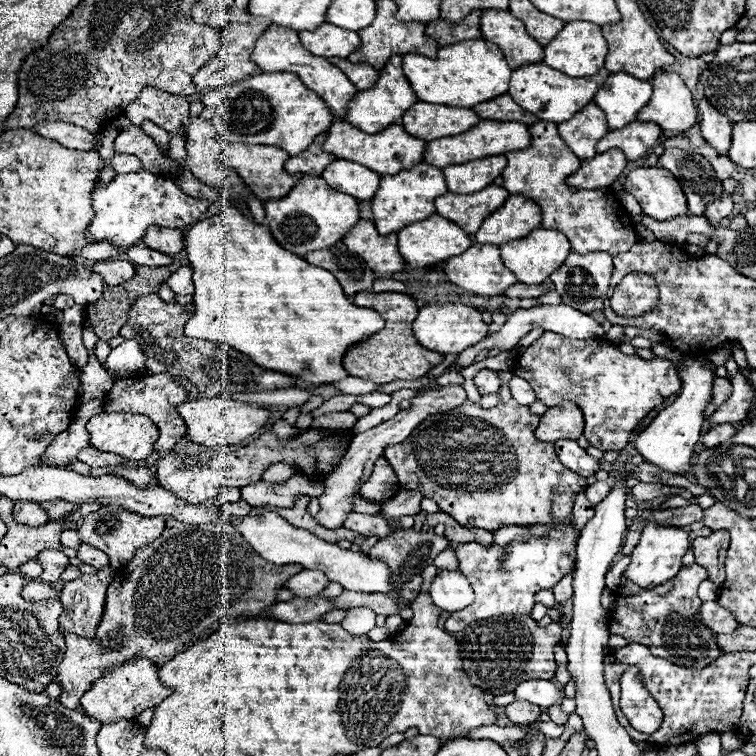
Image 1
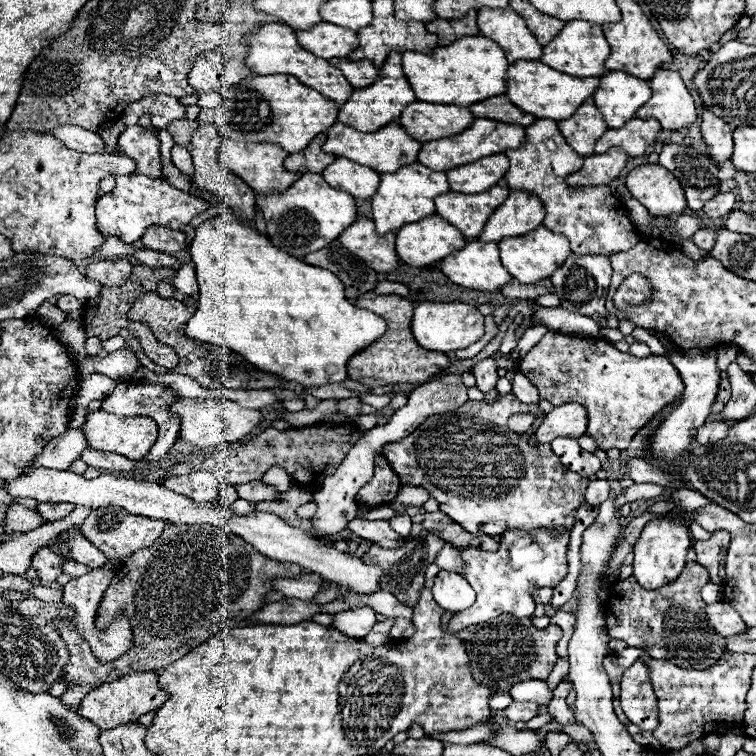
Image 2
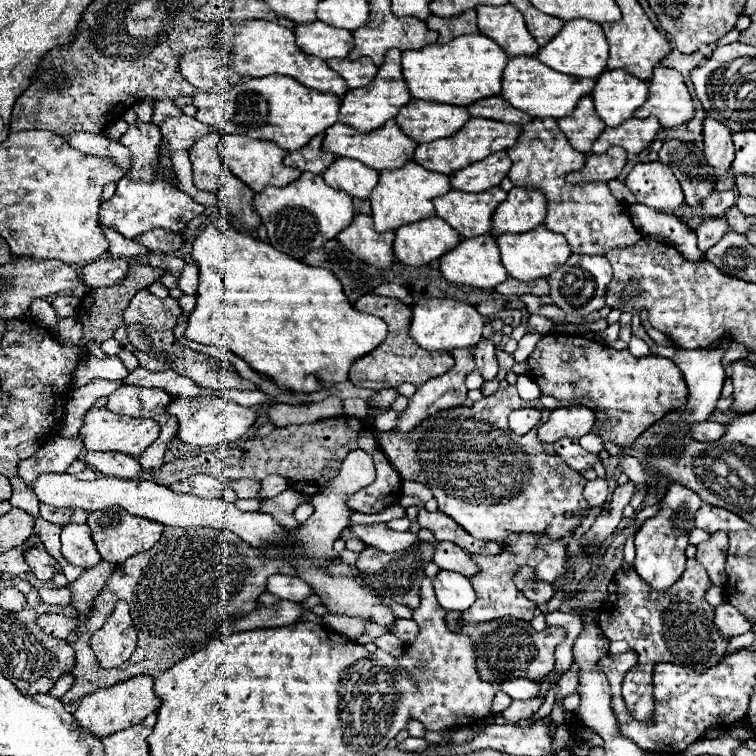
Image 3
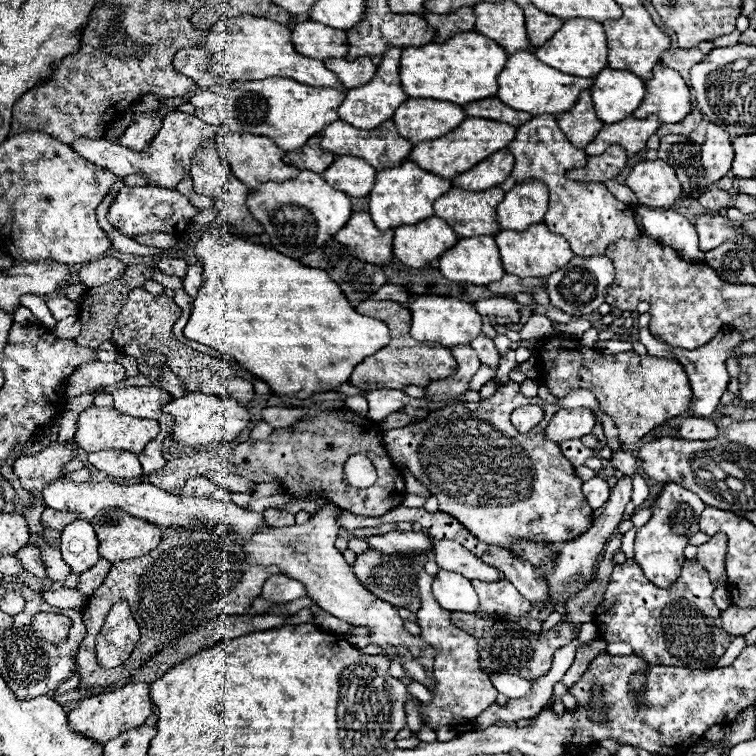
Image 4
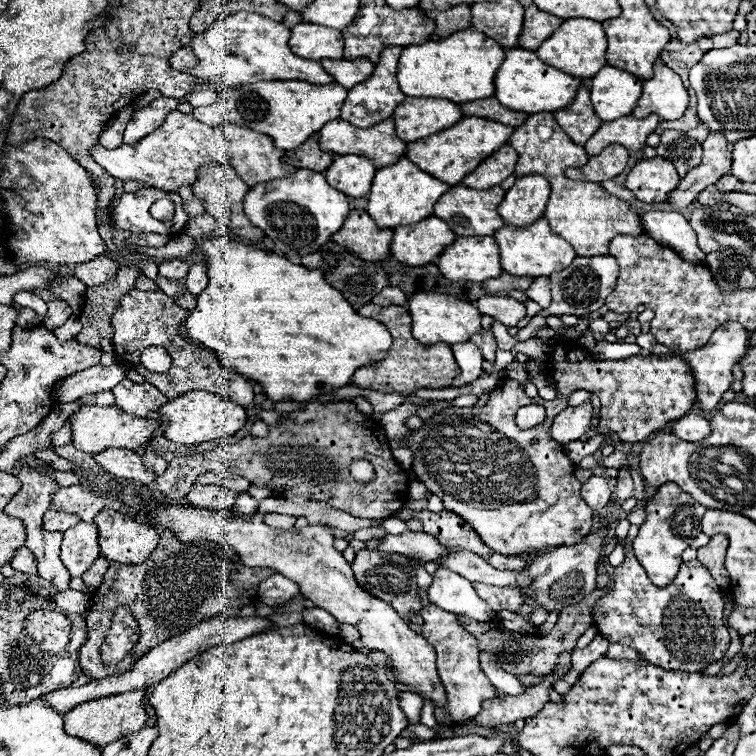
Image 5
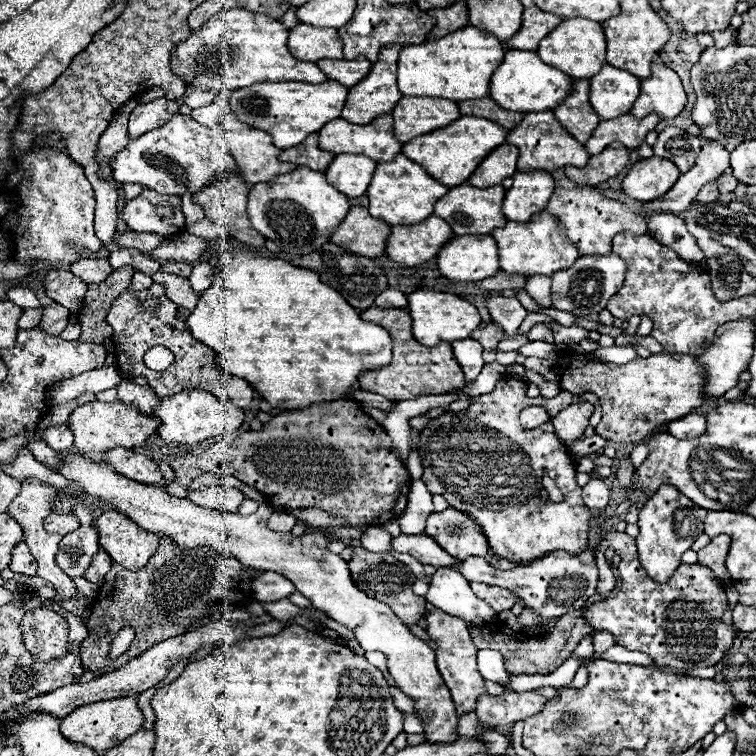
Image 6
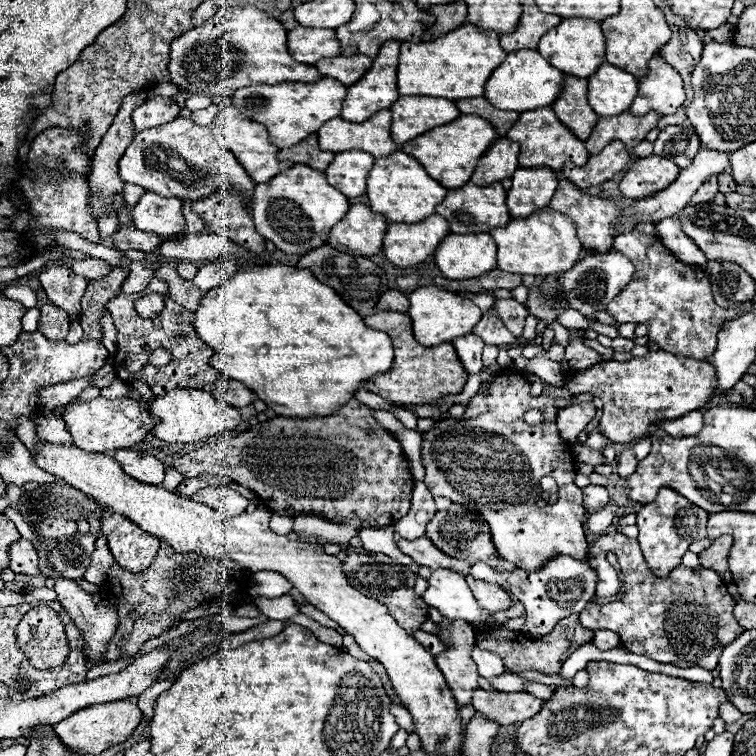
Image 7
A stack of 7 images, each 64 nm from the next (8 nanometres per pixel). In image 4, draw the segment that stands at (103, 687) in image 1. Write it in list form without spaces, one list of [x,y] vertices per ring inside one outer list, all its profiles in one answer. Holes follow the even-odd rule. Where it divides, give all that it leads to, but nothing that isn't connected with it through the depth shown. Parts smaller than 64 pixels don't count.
[[[138,682],[138,684],[128,684],[124,688],[104,692],[104,694],[92,696],[92,698],[84,698],[78,702],[78,706],[74,710],[68,712],[68,724],[70,724],[72,732],[84,734],[100,744],[106,744],[108,740],[120,736],[122,732],[134,730],[146,722],[146,718],[152,714],[152,708],[154,708],[148,694],[150,694],[150,684]]]

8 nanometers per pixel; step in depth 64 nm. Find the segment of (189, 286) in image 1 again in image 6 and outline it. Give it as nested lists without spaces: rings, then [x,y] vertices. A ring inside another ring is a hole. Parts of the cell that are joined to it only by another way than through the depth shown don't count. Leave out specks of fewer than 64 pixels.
[[[202,262],[202,264],[194,266],[188,280],[190,280],[192,290],[196,290],[196,292],[208,290],[212,286],[212,282],[214,282],[214,266],[208,264],[208,262]]]

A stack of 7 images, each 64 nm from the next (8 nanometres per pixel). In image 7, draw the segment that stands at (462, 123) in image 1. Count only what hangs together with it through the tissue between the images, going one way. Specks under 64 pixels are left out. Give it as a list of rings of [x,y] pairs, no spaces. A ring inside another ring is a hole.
[[[400,96],[396,104],[392,104],[390,112],[390,134],[398,146],[460,116],[460,110],[452,100],[430,96]]]

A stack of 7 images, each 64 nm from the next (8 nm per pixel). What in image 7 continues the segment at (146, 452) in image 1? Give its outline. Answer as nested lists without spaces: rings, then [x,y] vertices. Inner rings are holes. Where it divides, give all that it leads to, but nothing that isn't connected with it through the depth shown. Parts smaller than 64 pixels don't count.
[[[76,398],[72,404],[64,406],[62,414],[68,432],[72,434],[72,442],[82,448],[84,452],[108,452],[108,450],[118,450],[118,448],[130,448],[138,444],[140,440],[146,438],[146,434],[152,430],[152,426],[158,424],[156,416],[144,408],[134,398],[94,398],[94,400],[80,400]]]

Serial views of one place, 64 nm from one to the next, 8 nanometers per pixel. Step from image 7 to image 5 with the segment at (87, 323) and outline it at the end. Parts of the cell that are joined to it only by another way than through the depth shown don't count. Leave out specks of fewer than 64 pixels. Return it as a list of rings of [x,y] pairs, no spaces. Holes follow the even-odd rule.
[[[124,266],[116,276],[112,276],[112,280],[86,290],[84,306],[78,318],[82,322],[82,332],[76,336],[76,342],[98,348],[102,338],[112,338],[114,328],[110,324],[110,316],[116,310],[120,296],[134,288],[140,274],[142,272],[136,266]]]

